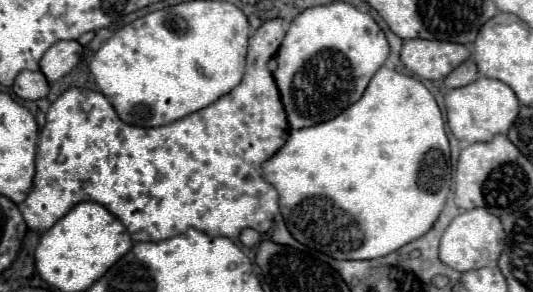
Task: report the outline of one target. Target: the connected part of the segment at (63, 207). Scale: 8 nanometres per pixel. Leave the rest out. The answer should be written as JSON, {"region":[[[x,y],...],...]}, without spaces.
{"region":[[[275,17],[265,21],[249,39],[243,81],[213,105],[169,125],[127,125],[117,117],[107,97],[99,91],[69,89],[59,95],[49,107],[47,123],[39,133],[33,189],[27,199],[19,203],[25,223],[43,233],[55,225],[59,217],[65,217],[79,201],[95,201],[123,221],[133,241],[165,241],[167,237],[185,233],[189,227],[229,239],[239,237],[247,227],[267,233],[273,217],[279,213],[279,197],[275,187],[263,179],[261,163],[281,149],[289,135],[287,113],[267,63],[277,53],[285,33],[287,27],[283,19]]]}

